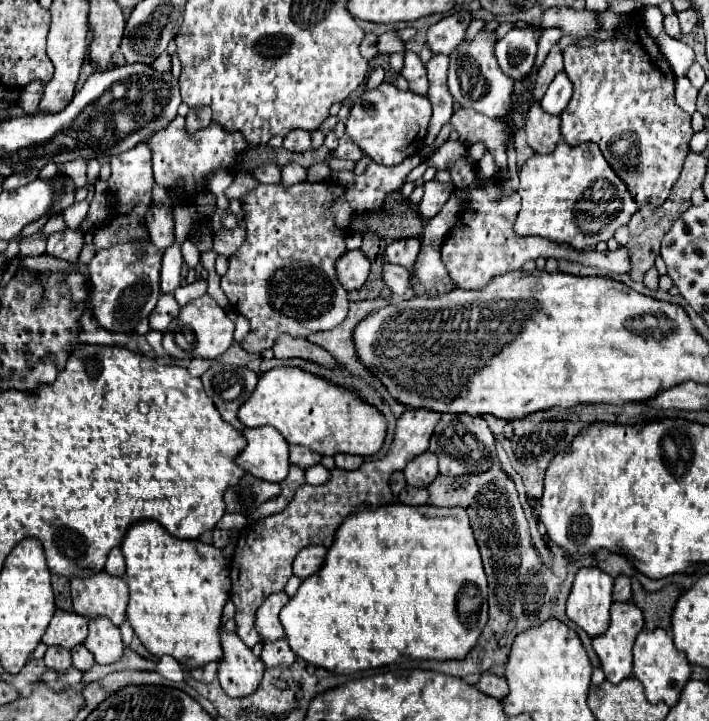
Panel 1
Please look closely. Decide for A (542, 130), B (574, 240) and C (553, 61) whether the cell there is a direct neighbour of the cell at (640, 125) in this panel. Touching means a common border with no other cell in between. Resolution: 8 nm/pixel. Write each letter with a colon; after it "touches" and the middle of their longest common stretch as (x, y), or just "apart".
A: touches (560, 127)
B: touches (609, 166)
C: touches (562, 60)

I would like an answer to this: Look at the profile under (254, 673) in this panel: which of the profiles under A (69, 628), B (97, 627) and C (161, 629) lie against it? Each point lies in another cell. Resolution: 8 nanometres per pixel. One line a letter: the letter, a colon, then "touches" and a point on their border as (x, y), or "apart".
A: apart
B: apart
C: touches (221, 645)

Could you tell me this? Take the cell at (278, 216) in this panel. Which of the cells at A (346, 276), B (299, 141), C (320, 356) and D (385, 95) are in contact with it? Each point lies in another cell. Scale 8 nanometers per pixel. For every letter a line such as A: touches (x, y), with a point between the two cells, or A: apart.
A: touches (336, 272)
B: apart
C: touches (290, 337)
D: touches (394, 164)

